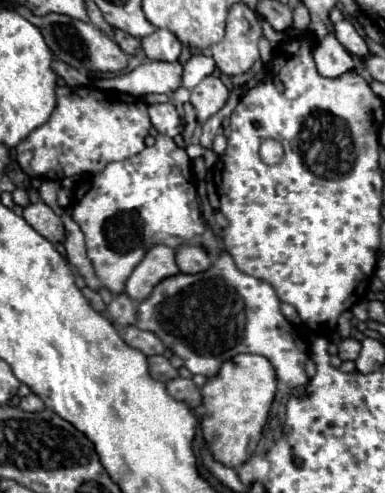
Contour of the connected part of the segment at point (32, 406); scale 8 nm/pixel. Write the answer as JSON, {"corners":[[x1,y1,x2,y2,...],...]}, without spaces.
{"corners":[[28,394,26,398,20,400,18,408,24,412,40,412,40,410,44,410,44,402,36,394]]}

